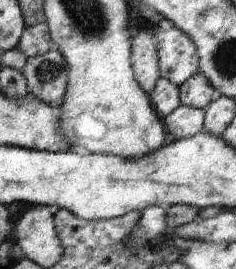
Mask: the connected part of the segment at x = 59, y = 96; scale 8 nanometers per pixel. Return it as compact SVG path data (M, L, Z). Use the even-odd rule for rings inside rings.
M51 50L35 57L27 57L23 76L28 94L49 106L61 106L67 90L67 62L59 50Z

